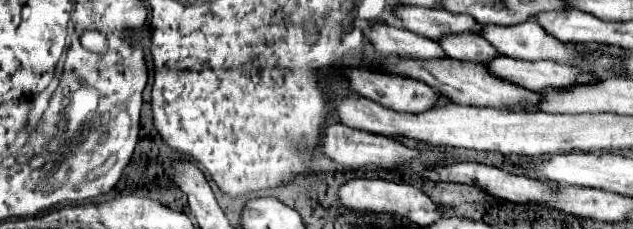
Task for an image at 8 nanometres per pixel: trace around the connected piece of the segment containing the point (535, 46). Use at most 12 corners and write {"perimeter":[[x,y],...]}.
{"perimeter":[[531,20],[483,24],[479,34],[501,54],[519,60],[571,64],[563,44]]}

